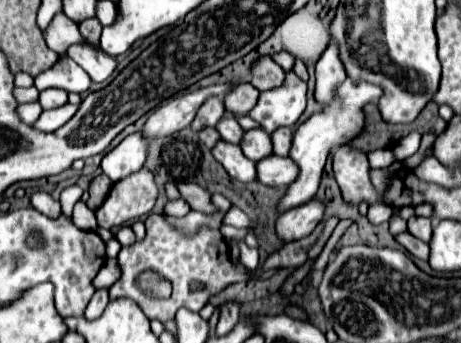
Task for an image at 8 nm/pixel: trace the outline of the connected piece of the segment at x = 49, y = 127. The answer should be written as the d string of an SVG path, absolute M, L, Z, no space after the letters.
M64 104L54 110L44 110L42 116L38 118L38 124L34 124L34 128L42 130L42 132L54 132L54 130L62 128L76 112L78 112L78 106L74 106L74 104Z

